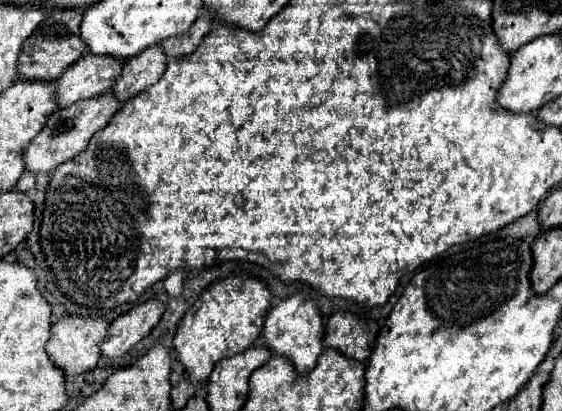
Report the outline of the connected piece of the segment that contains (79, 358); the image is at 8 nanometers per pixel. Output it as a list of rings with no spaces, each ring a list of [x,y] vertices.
[[[64,315],[60,321],[52,325],[52,339],[46,345],[46,351],[50,353],[50,359],[54,365],[58,365],[66,375],[78,375],[84,371],[90,371],[96,367],[100,359],[100,345],[106,337],[110,321],[102,317],[82,317],[82,315]]]

